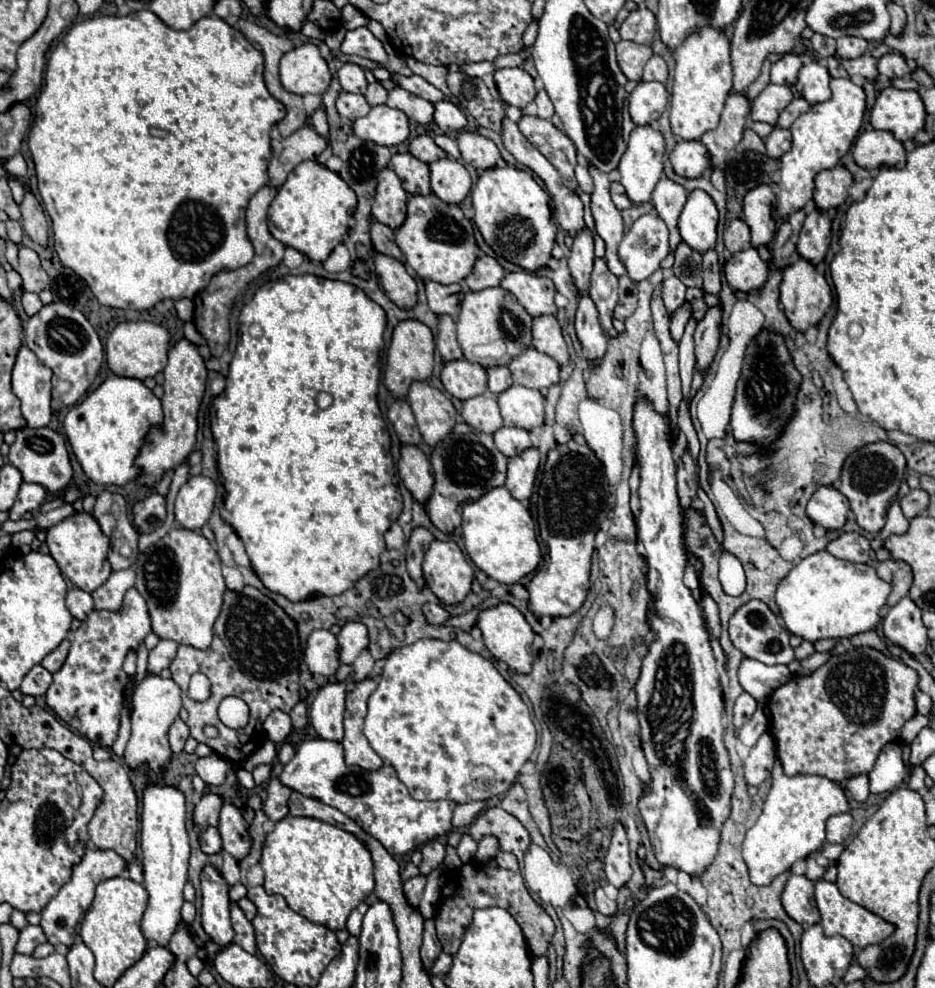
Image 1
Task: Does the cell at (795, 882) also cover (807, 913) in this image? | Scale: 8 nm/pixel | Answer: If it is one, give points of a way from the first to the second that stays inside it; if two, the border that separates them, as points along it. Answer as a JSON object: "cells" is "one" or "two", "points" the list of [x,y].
{"cells":"one","points":[[801,912]]}

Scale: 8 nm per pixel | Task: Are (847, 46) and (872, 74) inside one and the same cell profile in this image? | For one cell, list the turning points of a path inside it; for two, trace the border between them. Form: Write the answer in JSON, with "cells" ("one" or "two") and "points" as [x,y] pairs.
{"cells":"two","points":[[840,60],[856,59],[869,51]]}

